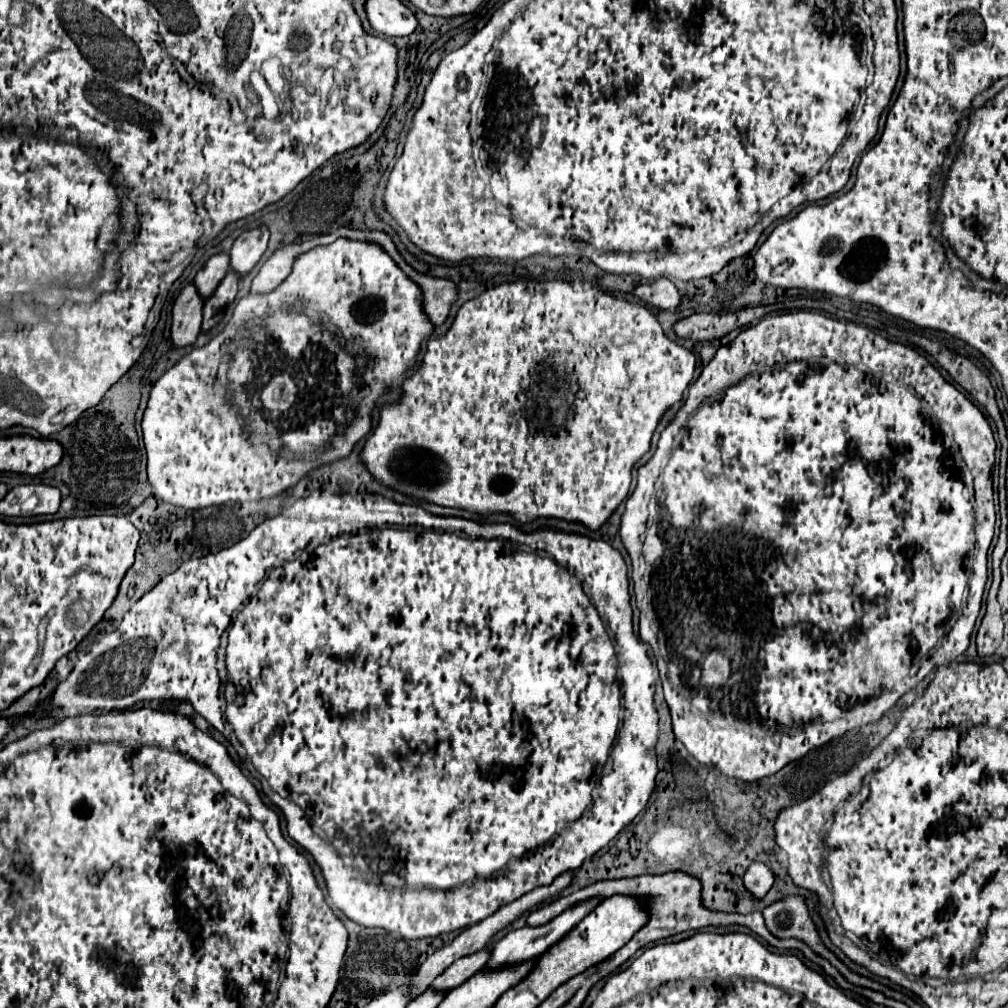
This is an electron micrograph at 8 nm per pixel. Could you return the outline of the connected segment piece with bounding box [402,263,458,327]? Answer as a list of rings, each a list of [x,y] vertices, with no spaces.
[[[408,263],[402,269],[424,289],[424,311],[428,313],[428,317],[432,317],[436,327],[442,325],[448,319],[450,309],[458,297],[458,285],[450,279],[438,279],[418,271],[414,273]]]

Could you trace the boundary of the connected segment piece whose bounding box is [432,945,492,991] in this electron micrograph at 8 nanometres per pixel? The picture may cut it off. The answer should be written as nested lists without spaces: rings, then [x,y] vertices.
[[[492,945],[472,953],[472,955],[466,955],[458,961],[454,961],[444,973],[440,973],[436,977],[436,985],[432,985],[434,989],[444,989],[444,991],[450,991],[454,987],[458,987],[460,983],[464,983],[468,977],[472,977],[474,973],[478,973],[480,969],[486,967],[488,959],[492,955]]]

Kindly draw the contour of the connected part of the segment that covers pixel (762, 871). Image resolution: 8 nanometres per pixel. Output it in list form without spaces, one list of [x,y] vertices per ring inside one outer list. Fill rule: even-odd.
[[[758,861],[752,863],[752,865],[748,867],[746,875],[744,875],[744,885],[746,885],[746,889],[748,889],[754,897],[758,897],[758,899],[762,899],[762,897],[770,891],[772,883],[774,883],[774,873],[772,873],[772,869],[770,869],[768,865],[764,865],[764,863],[758,863]]]

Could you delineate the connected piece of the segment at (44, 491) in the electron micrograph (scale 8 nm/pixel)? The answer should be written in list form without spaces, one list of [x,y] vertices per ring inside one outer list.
[[[34,485],[34,493],[38,495],[38,505],[34,509],[34,515],[48,515],[48,513],[56,513],[60,507],[60,489],[52,487],[52,485]]]

